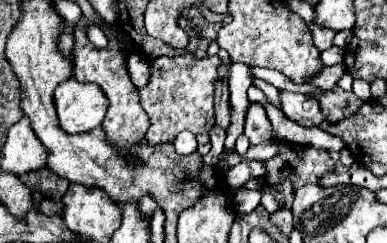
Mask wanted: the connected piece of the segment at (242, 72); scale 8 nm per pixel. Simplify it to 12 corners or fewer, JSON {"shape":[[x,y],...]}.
{"shape":[[225,50],[229,64],[227,84],[233,106],[225,148],[233,148],[243,132],[249,108],[247,88],[253,78],[245,64],[233,62]]}

